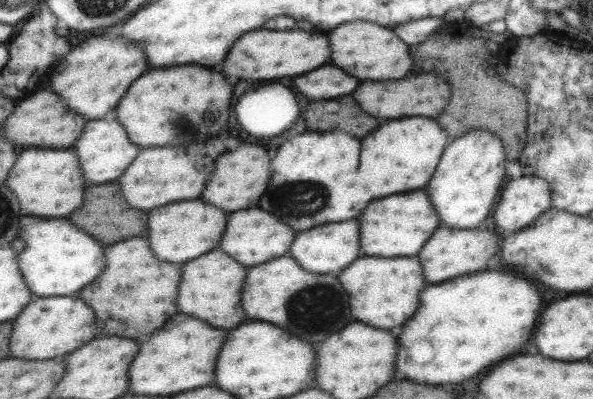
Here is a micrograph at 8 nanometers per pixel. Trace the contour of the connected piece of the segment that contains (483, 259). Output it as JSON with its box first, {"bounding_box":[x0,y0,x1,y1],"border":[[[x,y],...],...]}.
{"bounding_box":[418,226,500,283],"border":[[[439,226],[431,238],[425,242],[418,257],[423,267],[423,275],[429,283],[441,283],[453,277],[469,275],[483,271],[491,259],[500,251],[499,239],[493,231],[479,231],[479,229],[449,229]]]}

